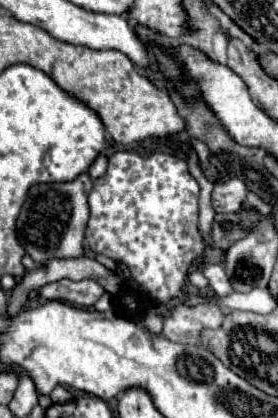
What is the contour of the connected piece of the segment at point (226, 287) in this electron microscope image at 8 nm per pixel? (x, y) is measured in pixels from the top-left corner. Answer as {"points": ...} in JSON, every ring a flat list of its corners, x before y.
{"points":[[203,264,203,274,209,278,209,288,217,294,217,296,229,296,233,292,233,286,223,270,223,266,217,264]]}

